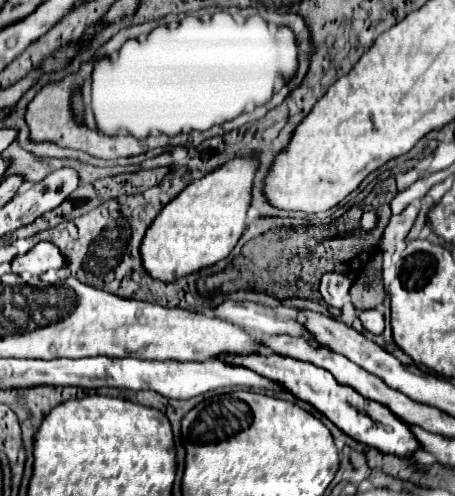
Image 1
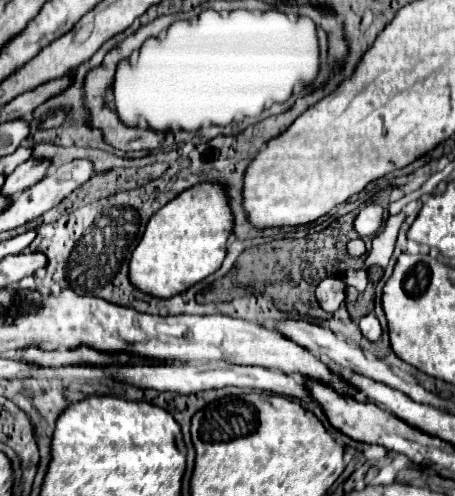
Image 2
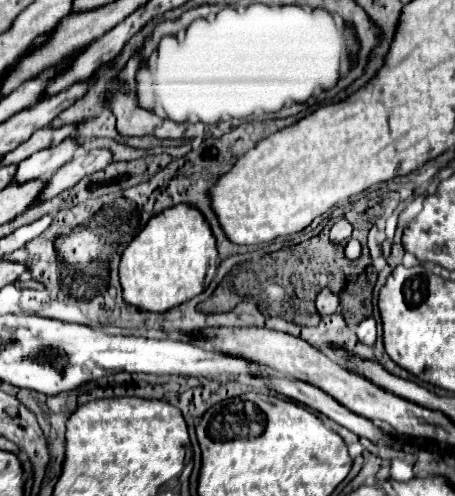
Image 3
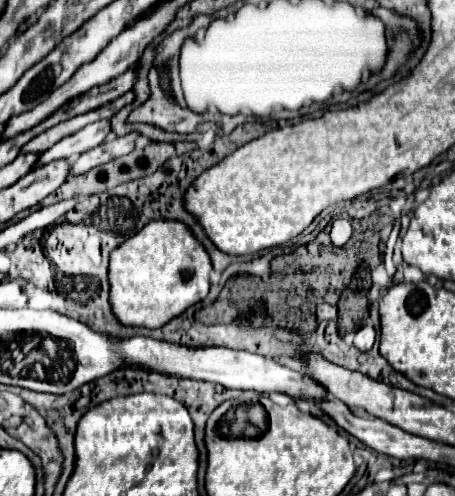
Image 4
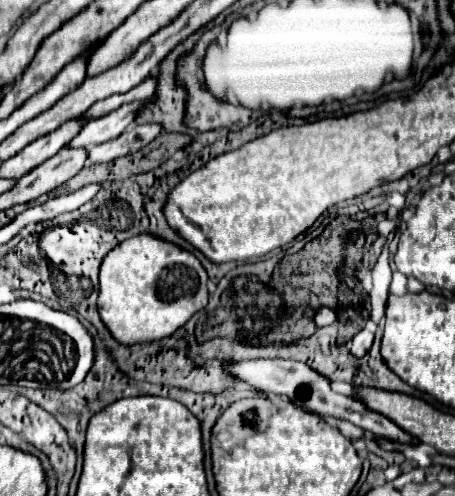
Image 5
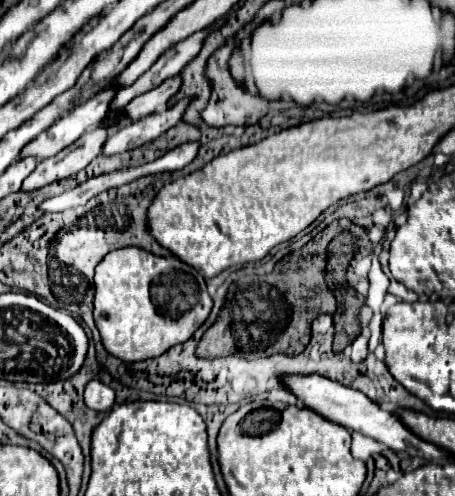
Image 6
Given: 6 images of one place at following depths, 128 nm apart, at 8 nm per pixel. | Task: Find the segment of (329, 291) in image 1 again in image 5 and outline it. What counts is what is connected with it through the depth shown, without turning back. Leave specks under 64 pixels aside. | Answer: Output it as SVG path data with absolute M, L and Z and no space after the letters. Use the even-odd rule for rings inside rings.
M322 306L322 308L318 308L318 310L316 310L314 320L316 320L316 324L318 324L318 326L328 326L328 324L332 324L332 322L336 320L336 314L334 314L334 310L332 310L332 308Z

